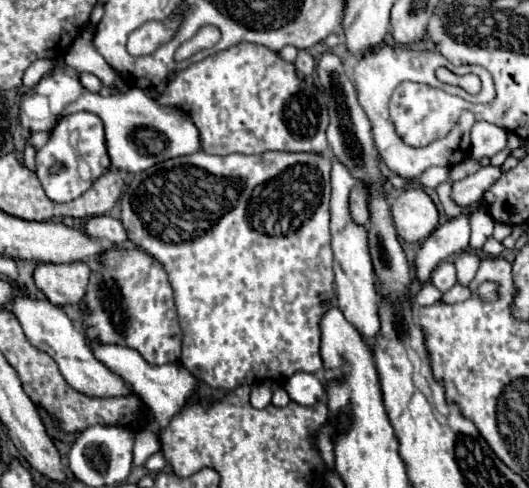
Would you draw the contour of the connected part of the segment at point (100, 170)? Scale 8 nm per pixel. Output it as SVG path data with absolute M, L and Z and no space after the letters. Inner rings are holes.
M74 112L62 118L54 126L46 146L36 154L36 174L48 198L54 202L72 202L80 198L100 176L104 176L110 170L112 170L112 162L104 138L104 122L92 112ZM54 160L60 160L66 168L56 176L50 176L48 168Z

